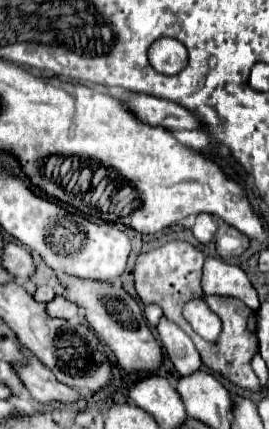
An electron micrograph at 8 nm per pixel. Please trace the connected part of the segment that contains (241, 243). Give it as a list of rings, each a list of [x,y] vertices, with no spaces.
[[[220,223],[220,229],[216,233],[216,251],[222,259],[240,257],[248,247],[250,247],[250,239],[246,235],[242,235],[232,225]]]

